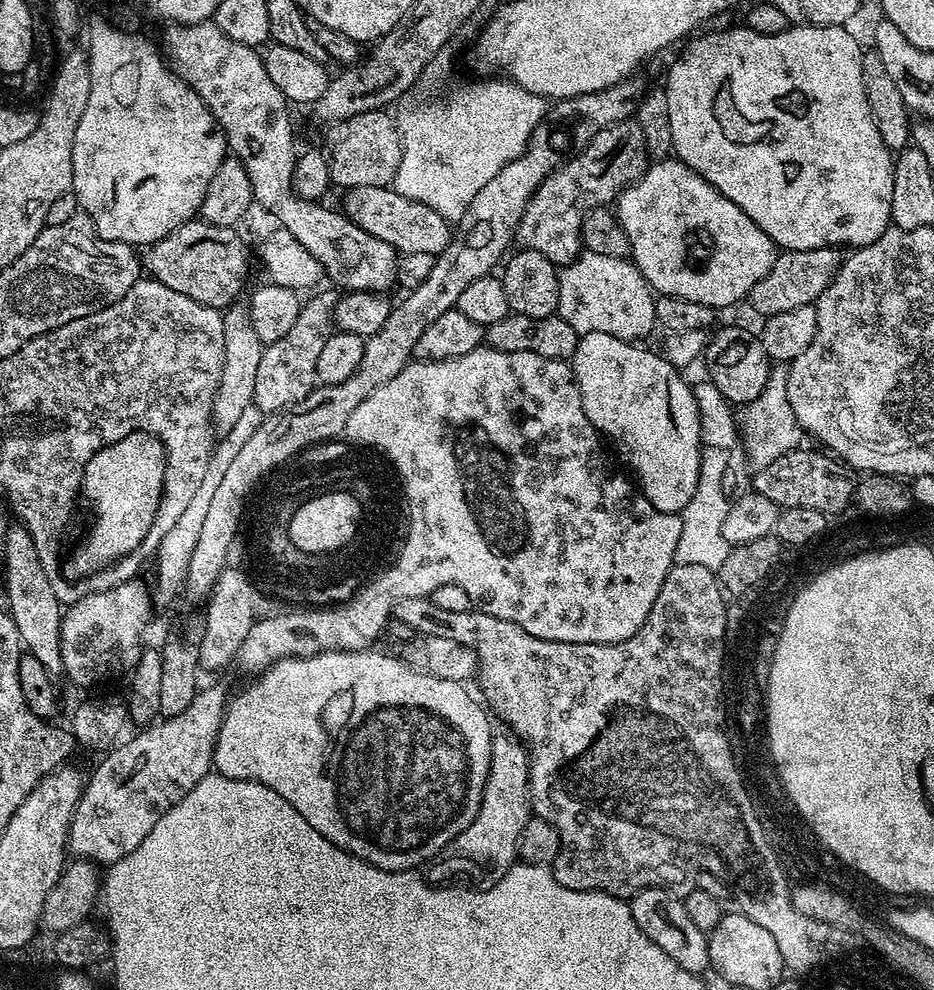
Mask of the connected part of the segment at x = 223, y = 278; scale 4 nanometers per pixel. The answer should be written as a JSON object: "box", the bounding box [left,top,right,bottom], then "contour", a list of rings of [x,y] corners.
{"box":[143,218,248,310],"contour":[[[200,218],[187,220],[185,224],[166,234],[166,238],[151,245],[145,251],[148,252],[145,256],[143,253],[143,267],[151,279],[170,286],[170,290],[178,290],[178,294],[186,294],[186,298],[194,298],[194,302],[223,310],[237,299],[236,291],[243,286],[244,279],[248,276],[248,248],[236,237],[236,231],[235,227],[219,228],[206,224]]]}

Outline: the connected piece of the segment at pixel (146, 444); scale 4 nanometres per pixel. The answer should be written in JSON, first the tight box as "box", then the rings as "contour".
{"box":[71,432,167,576],"contour":[[[132,432],[116,443],[95,452],[84,468],[82,494],[94,508],[96,518],[86,542],[74,552],[71,570],[88,576],[114,561],[125,559],[122,544],[135,544],[138,549],[155,525],[167,481],[167,452],[164,444],[148,432]]]}

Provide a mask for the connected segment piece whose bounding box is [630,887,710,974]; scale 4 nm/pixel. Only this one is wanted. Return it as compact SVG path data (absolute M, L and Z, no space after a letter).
M644 888L631 897L630 903L634 922L638 922L638 930L658 946L658 950L663 950L665 954L670 954L682 970L690 970L697 974L704 974L709 971L708 962L708 936L698 926L694 926L694 921L686 914L686 906L683 899L675 891L665 888Z

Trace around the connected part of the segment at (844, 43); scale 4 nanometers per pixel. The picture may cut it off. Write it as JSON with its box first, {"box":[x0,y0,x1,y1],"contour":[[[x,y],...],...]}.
{"box":[666,26,894,252],"contour":[[[746,26],[739,27],[728,28],[725,32],[708,32],[705,36],[697,35],[695,38],[692,38],[697,38],[697,40],[689,39],[687,41],[687,44],[689,43],[688,49],[673,62],[672,69],[669,70],[666,91],[668,94],[668,105],[670,106],[670,134],[672,135],[672,147],[675,155],[686,166],[690,166],[695,170],[703,180],[710,182],[710,186],[714,186],[723,196],[730,198],[730,202],[734,202],[734,206],[738,206],[738,210],[742,210],[742,214],[750,217],[774,241],[777,249],[793,252],[794,250],[814,250],[815,248],[840,248],[841,246],[845,246],[844,244],[849,244],[847,247],[852,250],[866,247],[870,242],[877,240],[892,224],[892,195],[894,194],[892,170],[894,167],[894,156],[882,142],[882,134],[878,134],[878,126],[874,122],[872,111],[868,105],[866,90],[864,89],[864,75],[862,74],[862,66],[864,65],[862,47],[860,48],[859,42],[847,32],[849,29],[844,26],[833,26],[831,28],[789,26],[782,34],[774,34],[773,36],[754,34],[754,30],[750,30]]]}

